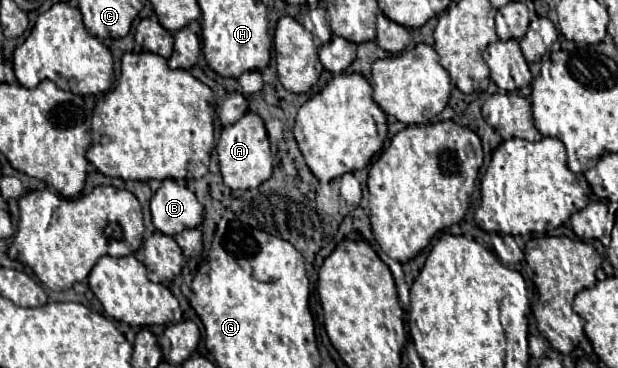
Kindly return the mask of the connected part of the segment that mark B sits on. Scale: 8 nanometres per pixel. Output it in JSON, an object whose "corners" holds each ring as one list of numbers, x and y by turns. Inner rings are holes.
{"corners":[[163,180,161,188,153,194,151,214,153,226,167,236,175,236,203,222,203,206,189,188,179,186,175,180]]}

